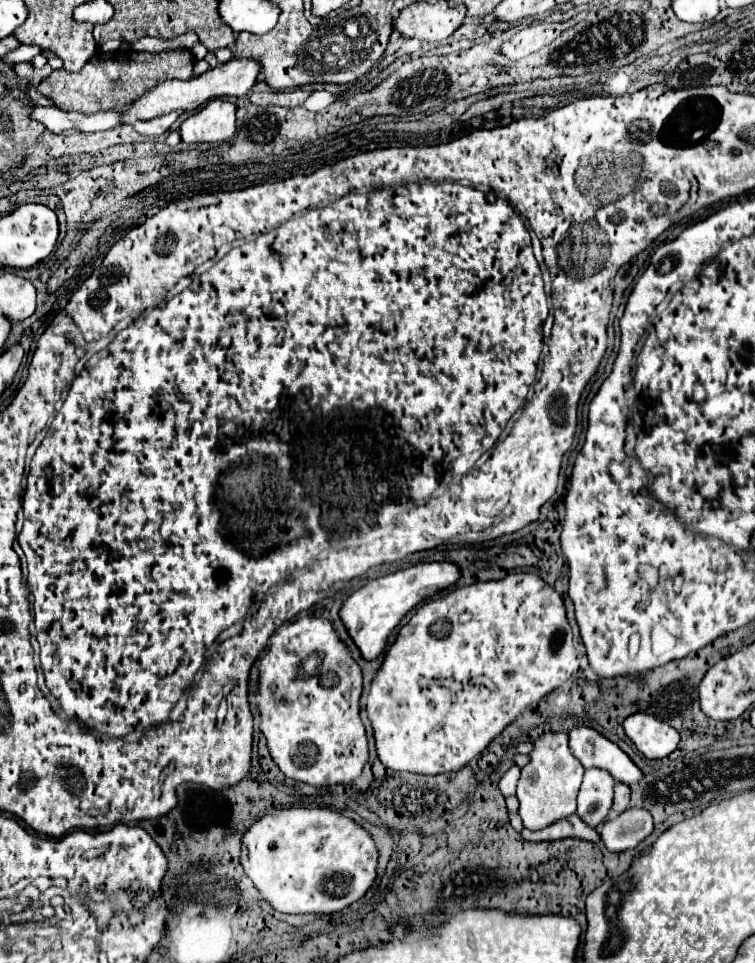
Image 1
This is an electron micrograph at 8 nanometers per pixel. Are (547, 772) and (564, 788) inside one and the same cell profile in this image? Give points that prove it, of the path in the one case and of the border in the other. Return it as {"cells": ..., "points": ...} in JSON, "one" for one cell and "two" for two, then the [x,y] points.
{"cells":"one","points":[[556,782]]}

